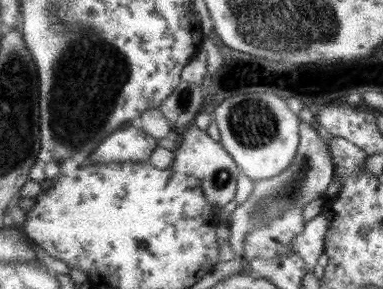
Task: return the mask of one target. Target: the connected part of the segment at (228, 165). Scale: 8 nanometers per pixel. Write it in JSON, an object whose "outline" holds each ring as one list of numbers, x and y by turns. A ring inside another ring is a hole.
{"outline":[[190,125,181,134,181,144,174,152,174,161,171,169,175,172,183,172,193,179,199,180,201,189,211,207,219,210,229,204,236,196,236,183,243,170,235,164,235,160,221,146,220,142,213,140,206,131,199,127]]}

